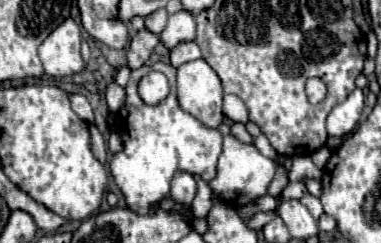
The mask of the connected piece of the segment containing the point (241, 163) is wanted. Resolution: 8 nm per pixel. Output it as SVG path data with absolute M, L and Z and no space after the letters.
M220 125L218 131L222 133L222 153L220 153L220 159L218 159L216 177L212 181L208 181L208 185L220 201L224 201L226 205L230 205L234 209L242 209L244 205L254 203L256 199L266 195L268 185L274 177L274 161L264 157L252 143L246 145L246 143L238 141L230 133L228 125Z

